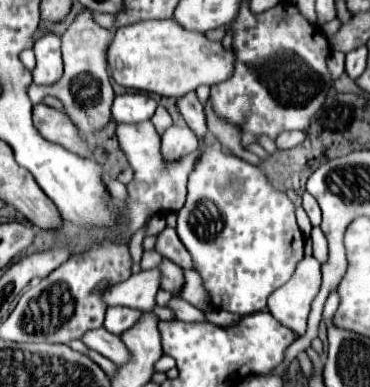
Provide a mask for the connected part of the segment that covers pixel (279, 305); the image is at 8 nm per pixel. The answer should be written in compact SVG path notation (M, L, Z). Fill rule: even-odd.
M311 256L297 264L293 278L269 296L269 312L297 336L305 334L311 300L321 288L321 264Z

